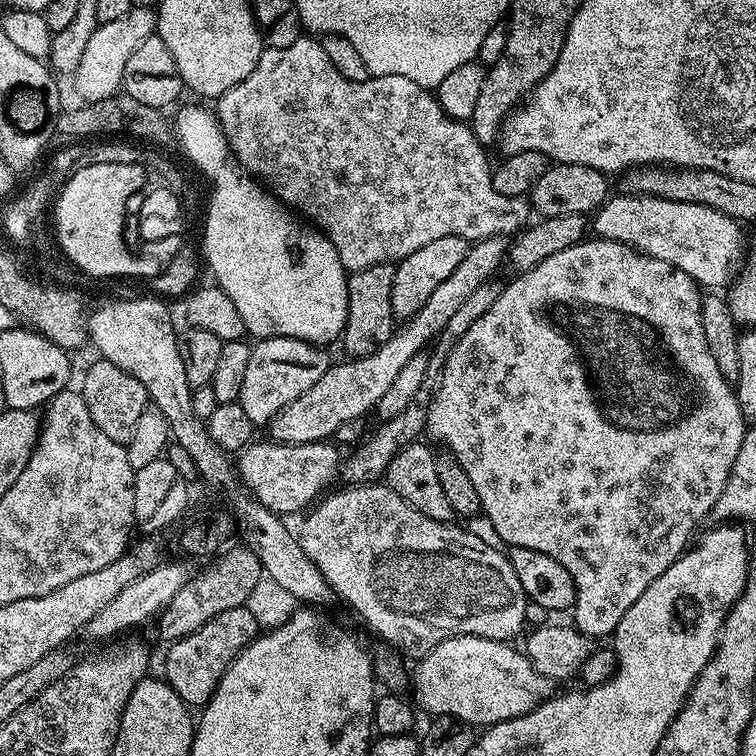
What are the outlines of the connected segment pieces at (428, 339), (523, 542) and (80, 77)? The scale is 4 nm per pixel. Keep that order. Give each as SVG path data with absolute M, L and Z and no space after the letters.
M502 236L475 241L454 274L450 274L446 282L438 282L434 294L426 298L422 310L403 321L393 331L392 337L374 350L374 354L345 359L345 364L333 363L326 374L322 374L322 378L318 378L318 382L314 382L314 386L302 394L302 398L294 398L290 406L282 409L271 422L271 439L278 444L319 444L335 437L336 428L342 426L342 422L367 417L367 412L371 413L375 409L382 394L390 390L402 366L406 366L410 358L421 355L435 341L446 322L450 322L450 318L466 303L466 298L470 298L470 294L482 286L482 282L497 275L496 267L505 263L508 245L509 241Z
M585 238L579 244L570 246L558 254L550 254L550 258L546 258L546 262L538 262L538 266L534 266L528 272L519 273L515 278L517 280L512 280L509 284L505 283L501 287L498 302L494 302L494 306L490 306L490 310L486 310L486 314L482 314L482 318L478 318L478 322L474 322L474 326L470 326L470 330L466 330L466 334L462 334L462 338L454 346L454 350L450 350L450 358L446 358L446 366L442 370L438 390L432 394L432 402L428 405L428 417L424 426L427 435L429 437L432 435L438 443L445 444L443 447L461 464L462 469L466 470L471 485L478 490L478 496L481 498L480 511L483 518L485 517L492 523L493 530L508 543L508 546L534 550L538 554L550 554L550 558L562 562L562 566L566 566L566 570L570 570L570 578L574 578L574 590L576 591L576 602L570 612L571 623L574 627L583 636L589 638L595 638L595 636L611 637L616 631L618 622L622 622L626 610L630 610L630 606L634 606L634 602L638 602L638 597L646 591L646 586L650 586L650 582L654 582L654 578L658 578L658 574L666 574L666 570L670 570L673 562L689 547L690 541L693 539L693 537L691 538L692 531L704 519L707 521L711 517L712 507L716 505L718 498L722 498L726 478L730 478L734 458L738 458L738 450L742 450L746 421L738 406L735 387L722 374L722 370L718 370L718 362L714 362L714 354L710 354L710 346L706 346L706 333L702 331L702 306L700 305L702 289L695 280L690 278L690 274L678 270L678 266L674 266L670 262L662 262L662 258L654 258L637 252L629 244L599 238Z
M133 7L128 13L114 22L97 24L94 34L90 34L90 42L86 42L86 50L82 53L82 62L78 62L74 79L76 92L81 101L101 100L116 96L124 83L124 71L130 54L146 42L146 38L156 35L156 14L152 8Z

